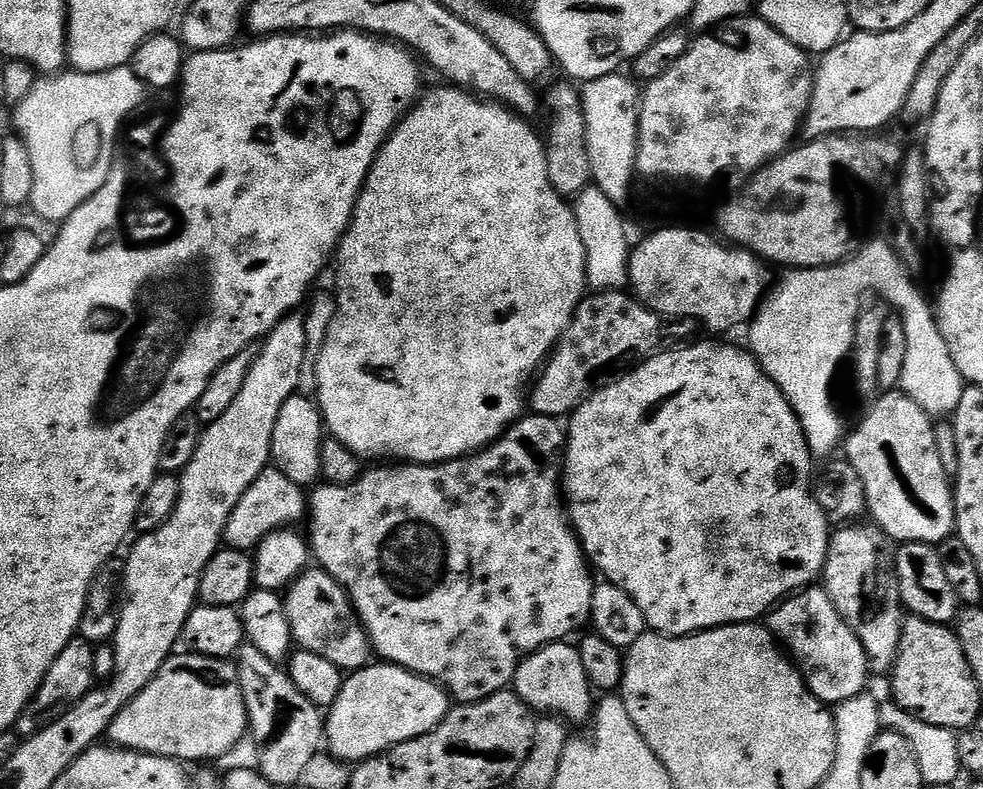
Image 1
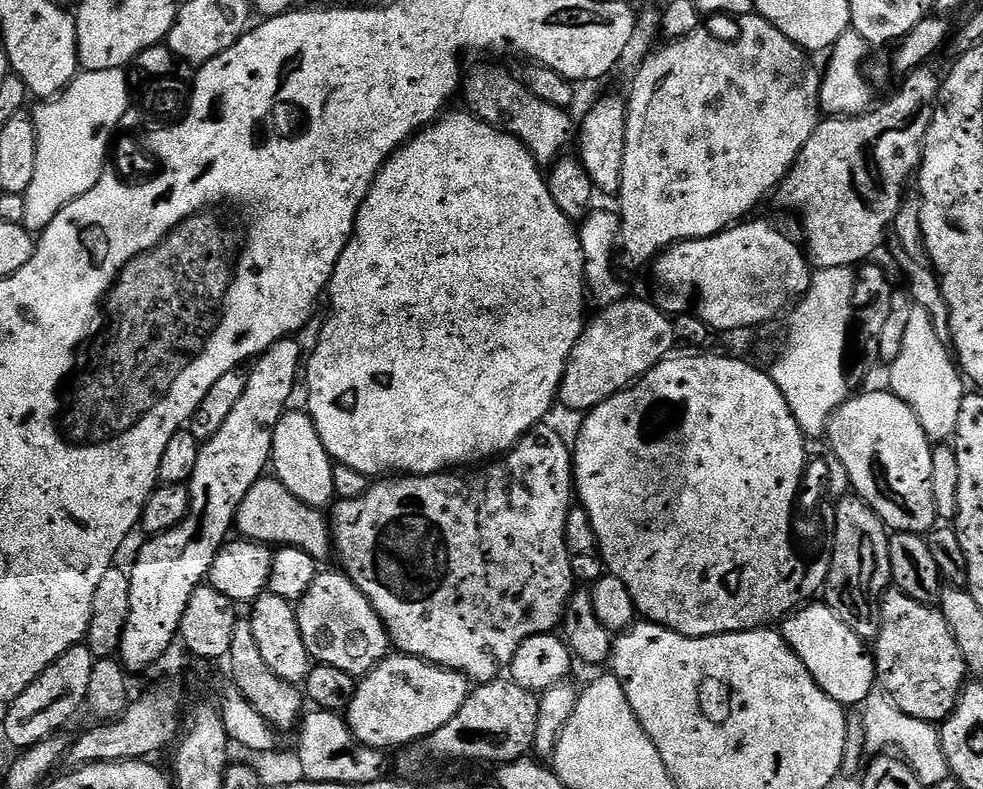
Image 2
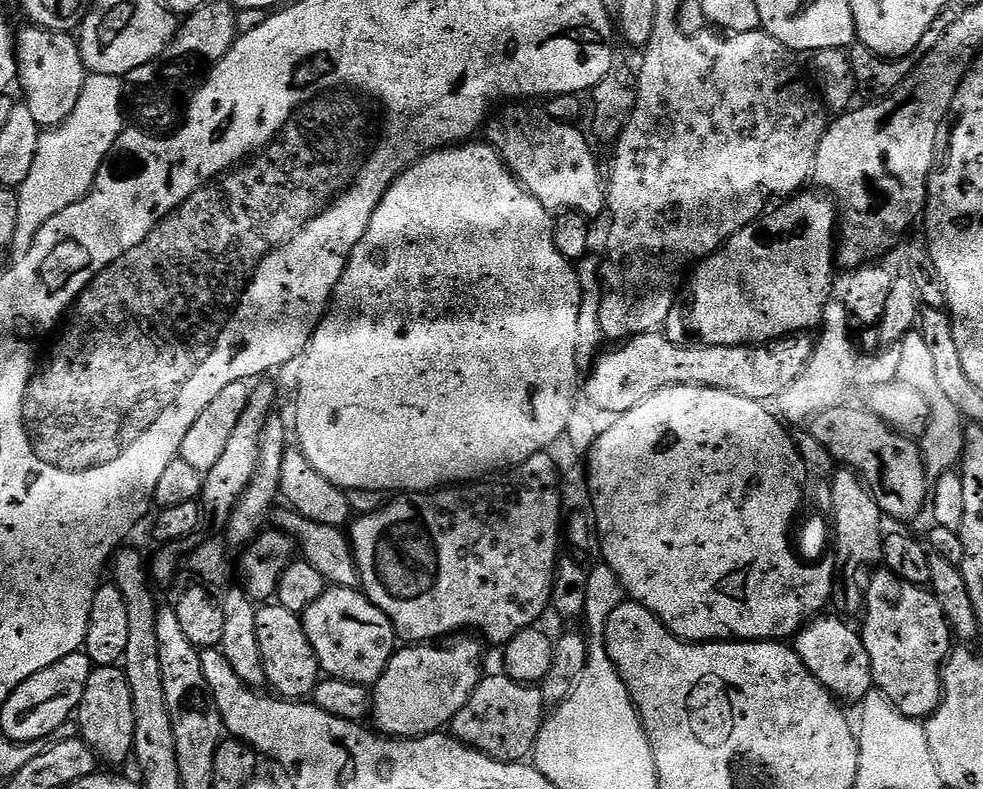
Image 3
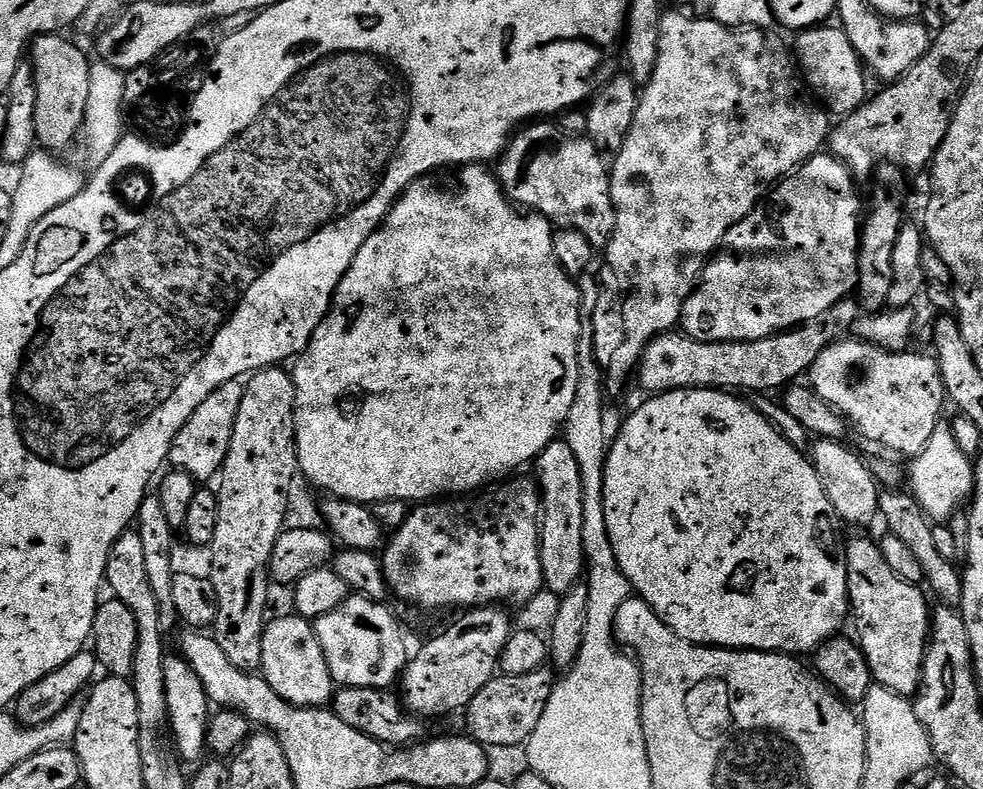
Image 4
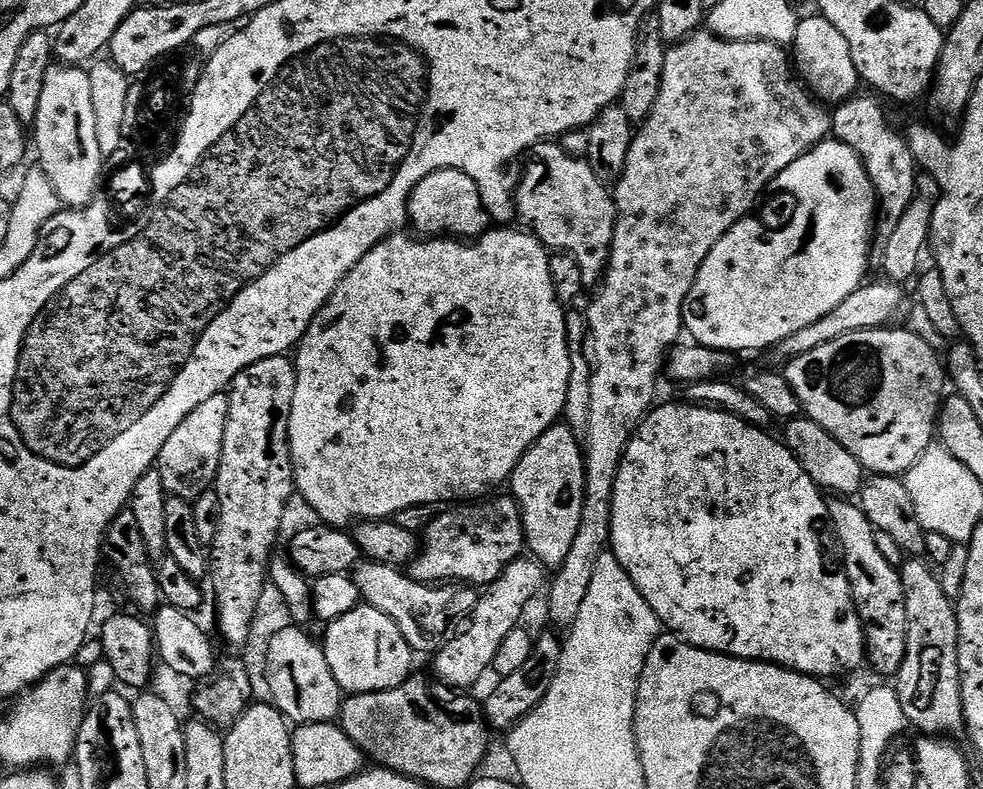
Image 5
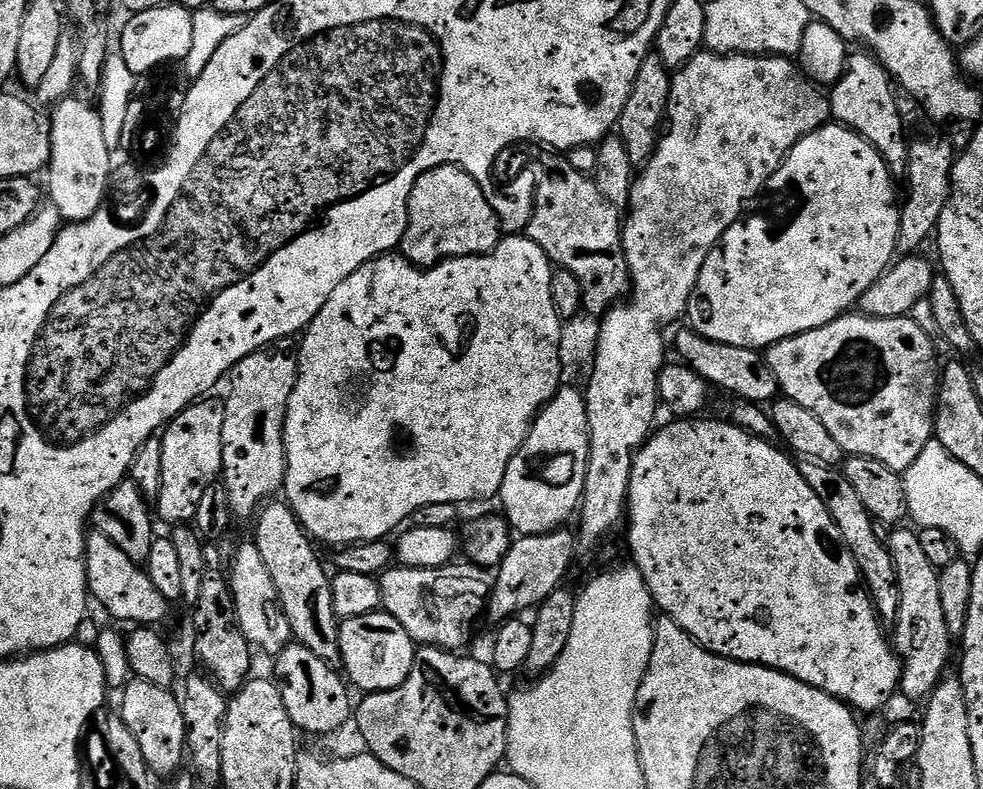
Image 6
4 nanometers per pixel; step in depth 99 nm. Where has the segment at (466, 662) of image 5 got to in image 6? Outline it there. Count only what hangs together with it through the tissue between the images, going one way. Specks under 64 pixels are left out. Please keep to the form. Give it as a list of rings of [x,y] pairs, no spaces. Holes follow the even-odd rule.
[[[568,530],[547,536],[520,536],[504,555],[495,573],[496,584],[494,580],[490,588],[487,619],[503,622],[519,617],[527,608],[539,608],[546,598],[550,598],[550,594],[565,583],[564,575],[572,564],[572,555],[577,555],[577,552],[575,535],[571,531],[568,533]]]

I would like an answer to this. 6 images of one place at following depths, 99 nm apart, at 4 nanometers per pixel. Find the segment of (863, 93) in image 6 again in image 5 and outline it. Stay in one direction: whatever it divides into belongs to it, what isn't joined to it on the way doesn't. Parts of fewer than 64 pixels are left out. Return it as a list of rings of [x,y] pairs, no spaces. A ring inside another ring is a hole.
[[[855,94],[844,104],[835,105],[832,112],[832,136],[840,140],[860,158],[870,174],[872,185],[876,190],[878,215],[874,225],[874,240],[877,245],[884,245],[894,234],[902,214],[910,207],[916,197],[917,153],[910,150],[907,135],[888,125],[888,116],[884,113],[881,97],[876,94]]]

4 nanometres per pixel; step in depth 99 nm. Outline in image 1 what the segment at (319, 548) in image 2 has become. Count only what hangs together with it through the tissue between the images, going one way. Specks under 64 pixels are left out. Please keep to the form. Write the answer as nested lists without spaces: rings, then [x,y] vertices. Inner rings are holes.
[[[269,466],[264,469],[258,479],[250,486],[250,490],[246,490],[246,494],[242,494],[242,498],[238,502],[238,506],[234,506],[234,514],[230,514],[228,525],[224,531],[223,543],[227,547],[233,548],[235,552],[251,553],[262,542],[262,538],[266,538],[266,534],[276,532],[280,528],[291,529],[296,523],[303,521],[306,516],[306,492],[303,487],[294,482],[290,482],[290,478],[286,478],[286,474],[282,474],[275,466]]]

